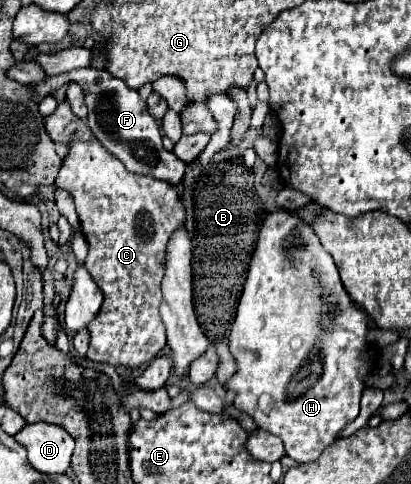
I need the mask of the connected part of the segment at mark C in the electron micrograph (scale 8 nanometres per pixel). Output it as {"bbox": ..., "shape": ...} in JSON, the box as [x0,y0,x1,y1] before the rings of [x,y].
{"bbox":[57,139,185,369],"shape":[[[97,139],[73,141],[69,145],[65,163],[57,177],[57,185],[67,189],[75,199],[81,233],[85,235],[89,245],[85,267],[105,297],[99,315],[87,325],[91,333],[87,359],[109,363],[113,367],[139,369],[147,361],[155,359],[165,347],[165,327],[159,317],[159,305],[163,299],[161,279],[167,259],[167,243],[171,235],[185,225],[185,205],[181,201],[181,195],[171,183],[155,179],[153,175],[129,173],[123,163],[109,151],[105,151],[105,147]]]}

